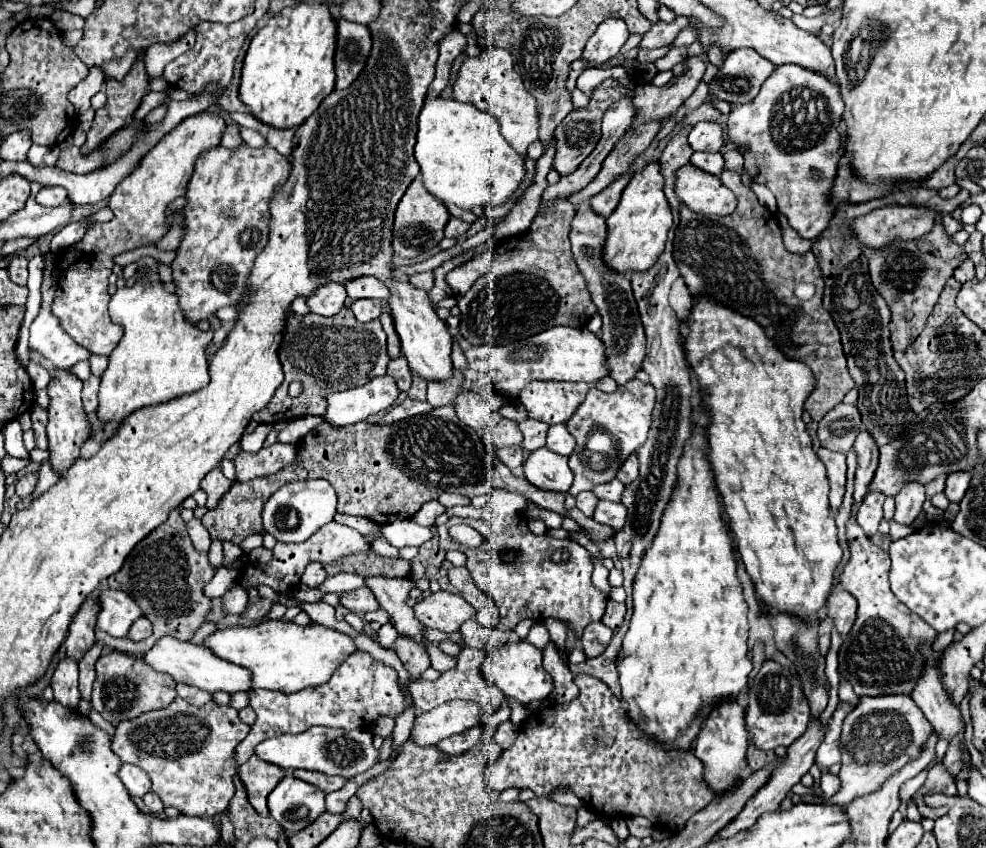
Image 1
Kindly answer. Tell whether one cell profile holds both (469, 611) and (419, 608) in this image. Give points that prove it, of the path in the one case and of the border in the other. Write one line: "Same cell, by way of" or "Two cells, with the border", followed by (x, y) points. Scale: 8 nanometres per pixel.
Same cell, by way of (444, 611)

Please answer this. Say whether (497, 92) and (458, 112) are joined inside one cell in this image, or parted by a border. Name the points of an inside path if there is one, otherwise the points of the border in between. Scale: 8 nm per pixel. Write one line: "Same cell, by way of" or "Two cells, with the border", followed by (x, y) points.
Two cells, with the border (453, 98), (462, 103), (471, 103), (482, 111), (492, 113), (498, 120), (502, 135), (511, 145), (511, 148), (526, 156)

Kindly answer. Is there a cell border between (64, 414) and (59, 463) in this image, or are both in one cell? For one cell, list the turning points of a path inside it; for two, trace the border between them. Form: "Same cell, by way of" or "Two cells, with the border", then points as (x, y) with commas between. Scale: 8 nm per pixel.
Same cell, by way of (68, 443)

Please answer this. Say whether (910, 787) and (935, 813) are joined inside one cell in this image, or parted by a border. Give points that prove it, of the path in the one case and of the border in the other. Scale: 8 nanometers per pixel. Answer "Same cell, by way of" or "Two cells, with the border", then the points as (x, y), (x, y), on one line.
Two cells, with the border (912, 798), (913, 795), (918, 791), (918, 789), (920, 789), (920, 787), (924, 785), (926, 779), (928, 779), (928, 767)

